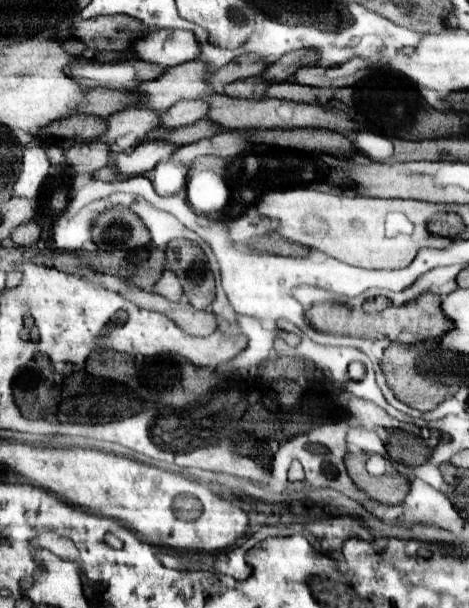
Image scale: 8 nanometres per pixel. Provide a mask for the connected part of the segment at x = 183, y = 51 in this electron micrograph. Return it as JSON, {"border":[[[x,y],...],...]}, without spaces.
{"border":[[[155,30],[155,32],[149,32],[143,40],[135,42],[133,50],[137,52],[137,56],[141,60],[155,62],[155,64],[161,64],[165,68],[179,66],[183,62],[191,62],[191,60],[195,60],[201,54],[199,42],[197,42],[195,34],[189,32],[189,30]]]}

